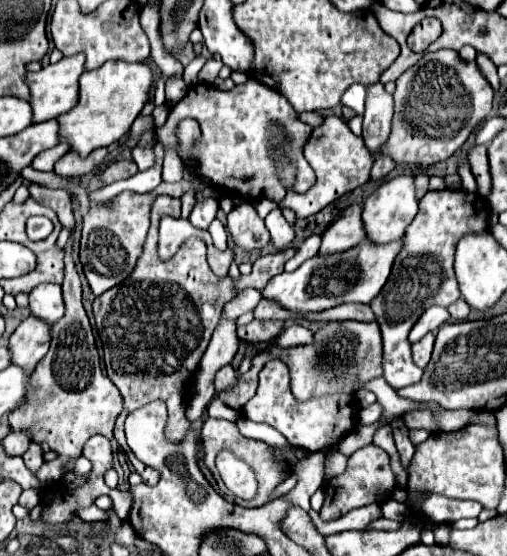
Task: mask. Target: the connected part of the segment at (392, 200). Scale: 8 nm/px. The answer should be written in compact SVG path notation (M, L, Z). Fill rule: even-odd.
M400 175L394 177L392 181L384 183L378 191L374 191L362 209L362 221L364 221L364 231L366 239L370 243L382 245L382 243L392 243L402 239L404 229L412 223L414 215L418 213L418 201L414 197L414 177L412 175Z

